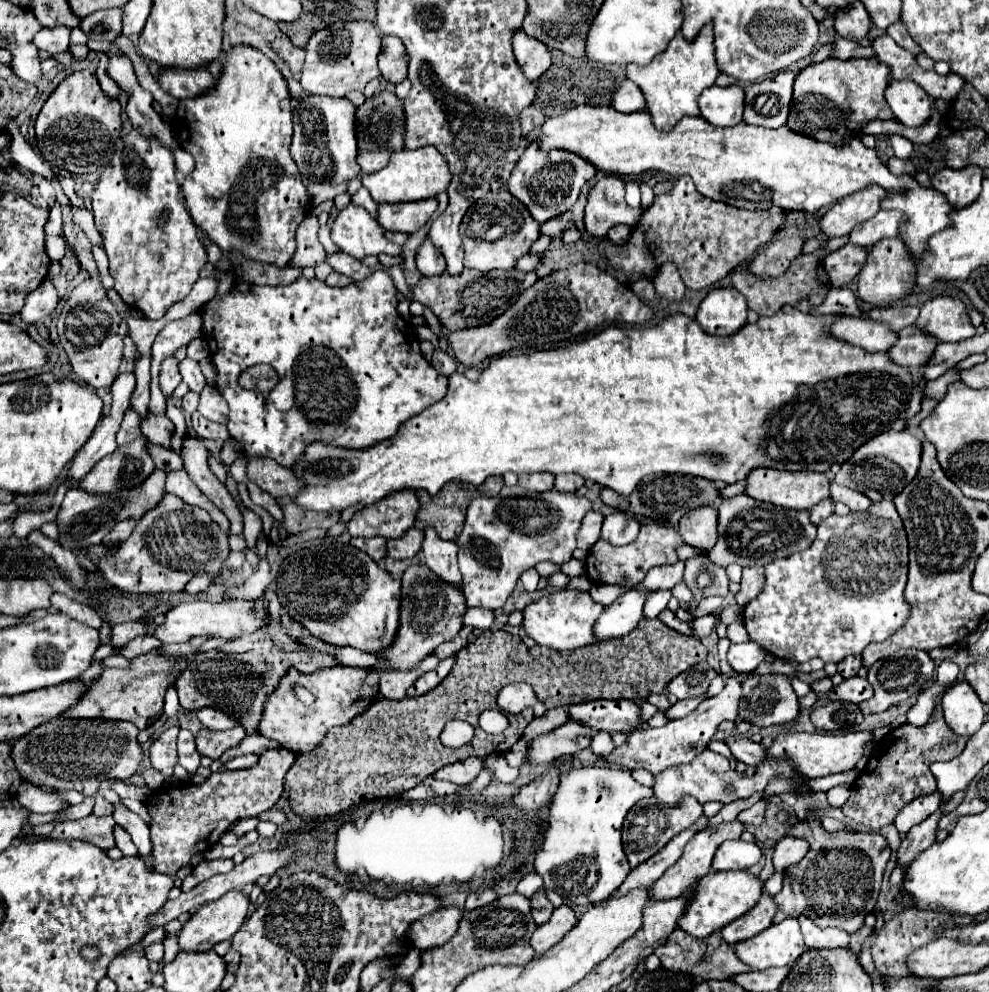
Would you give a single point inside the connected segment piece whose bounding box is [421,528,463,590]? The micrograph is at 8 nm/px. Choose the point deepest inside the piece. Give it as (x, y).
(441, 556)

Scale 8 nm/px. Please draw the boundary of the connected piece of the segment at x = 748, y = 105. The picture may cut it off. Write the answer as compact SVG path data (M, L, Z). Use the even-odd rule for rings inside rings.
M785 70L773 74L769 80L755 82L745 88L743 122L763 128L781 128L789 116L789 102L793 94L795 74Z

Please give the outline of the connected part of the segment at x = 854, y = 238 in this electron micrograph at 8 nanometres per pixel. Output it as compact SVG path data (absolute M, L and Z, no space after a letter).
M881 210L871 220L863 222L861 226L855 226L855 230L851 230L849 244L869 248L883 238L895 238L895 236L899 236L899 226L901 226L903 218L905 218L905 214L901 214L897 210Z

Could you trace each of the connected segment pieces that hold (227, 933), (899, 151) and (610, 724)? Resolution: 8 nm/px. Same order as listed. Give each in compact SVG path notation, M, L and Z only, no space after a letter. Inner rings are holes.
M237 890L227 892L225 896L221 896L219 900L213 900L205 906L201 906L183 926L183 930L179 932L179 948L185 952L207 952L211 950L215 944L229 940L245 922L247 918L247 910L249 910L249 898L243 896Z
M889 136L889 138L891 138L891 144L893 144L897 158L909 158L913 154L911 152L911 140L907 140L903 136Z
M593 700L569 706L569 718L591 730L629 734L639 726L639 706L625 700Z

